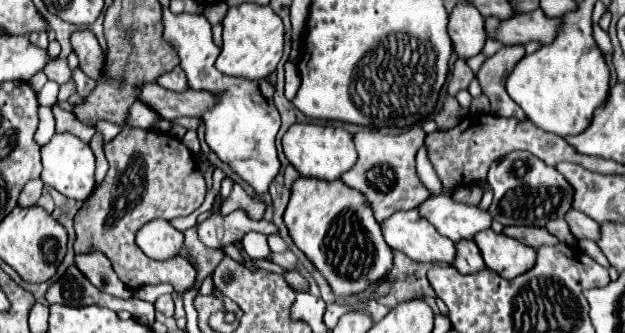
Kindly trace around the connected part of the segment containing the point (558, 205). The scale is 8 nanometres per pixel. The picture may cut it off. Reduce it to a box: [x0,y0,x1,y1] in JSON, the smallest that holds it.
[488,152,574,228]

